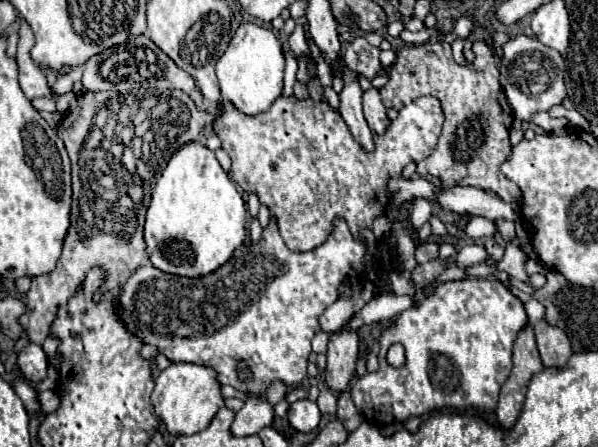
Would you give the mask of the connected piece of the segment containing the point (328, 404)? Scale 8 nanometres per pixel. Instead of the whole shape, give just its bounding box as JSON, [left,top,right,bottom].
[317,383,337,414]

